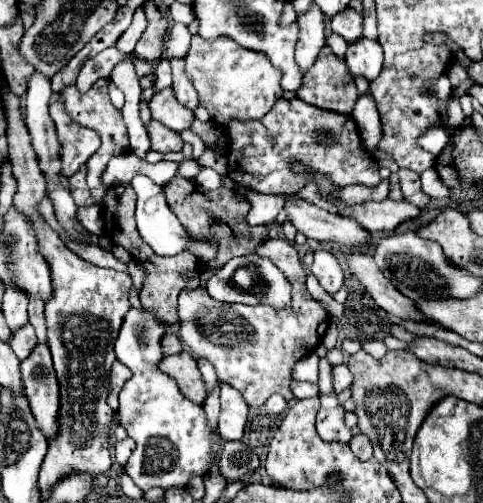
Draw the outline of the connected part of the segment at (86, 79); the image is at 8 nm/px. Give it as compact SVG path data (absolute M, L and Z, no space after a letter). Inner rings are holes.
M109 47L103 53L89 59L83 65L83 69L79 71L79 77L77 77L77 83L75 83L79 93L87 93L97 79L107 79L111 75L113 67L119 63L119 59L123 59L123 53L117 51L115 47Z

